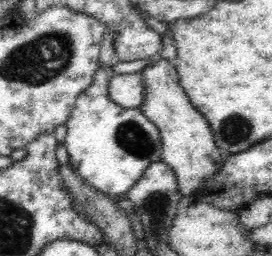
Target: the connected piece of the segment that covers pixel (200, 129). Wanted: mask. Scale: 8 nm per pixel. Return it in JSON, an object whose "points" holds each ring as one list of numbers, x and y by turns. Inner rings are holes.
{"points":[[162,57,152,59,155,62,139,72,144,83,144,100,139,109,160,131,163,144,161,161,165,162,176,175,178,194,181,197,188,196,219,171,224,156,230,153,216,146,208,121,190,104,187,94,181,87,174,62]]}

